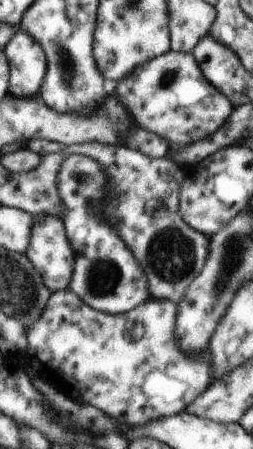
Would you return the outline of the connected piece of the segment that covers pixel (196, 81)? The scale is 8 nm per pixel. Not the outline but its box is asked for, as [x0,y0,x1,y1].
[114,50,234,148]

